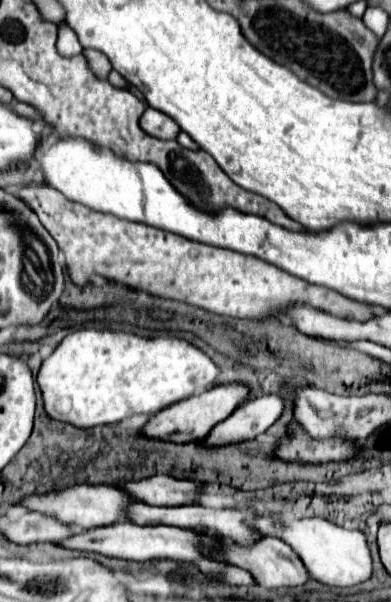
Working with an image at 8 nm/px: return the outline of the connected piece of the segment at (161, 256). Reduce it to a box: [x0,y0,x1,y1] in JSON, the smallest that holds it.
[17,180,375,320]

